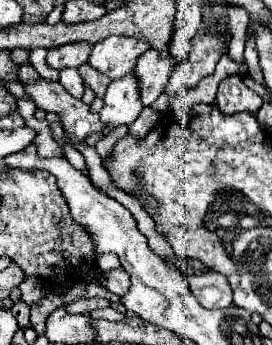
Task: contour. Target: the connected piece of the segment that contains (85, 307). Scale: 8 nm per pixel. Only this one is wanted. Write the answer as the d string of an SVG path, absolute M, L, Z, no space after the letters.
M81 297L81 299L75 299L71 303L65 305L65 311L69 313L89 313L93 309L101 309L101 307L109 307L111 303L107 299L99 299L99 297L93 297L93 299L87 299L87 297Z

